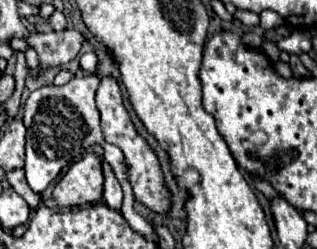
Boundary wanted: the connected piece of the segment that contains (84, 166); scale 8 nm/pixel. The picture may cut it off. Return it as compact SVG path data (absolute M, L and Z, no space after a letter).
M90 153L76 161L68 173L56 183L52 191L52 199L58 207L78 207L90 205L102 199L104 175L100 167L100 157Z

